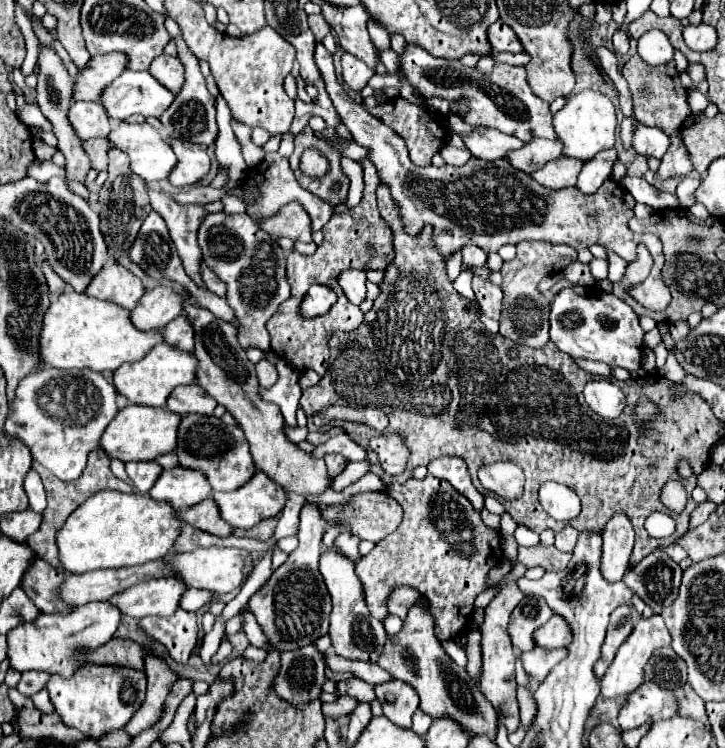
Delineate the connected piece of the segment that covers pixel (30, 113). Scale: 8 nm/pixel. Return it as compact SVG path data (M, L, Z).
M34 102L34 104L24 104L24 106L20 106L18 110L16 110L16 114L24 120L24 124L28 124L28 126L40 126L42 130L46 130L46 132L50 132L52 130L52 122L42 114L42 110L40 110L40 106Z

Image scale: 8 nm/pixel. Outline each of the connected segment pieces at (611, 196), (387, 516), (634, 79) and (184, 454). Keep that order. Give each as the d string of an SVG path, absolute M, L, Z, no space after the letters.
M320 42L316 44L314 60L342 124L360 146L370 148L368 158L376 164L380 180L390 186L392 198L400 206L406 232L416 236L422 226L432 224L432 240L446 258L464 244L476 244L484 252L496 252L502 244L546 240L552 244L566 244L574 250L600 244L626 262L636 260L640 234L628 228L628 220L634 218L636 200L616 180L606 180L592 196L586 196L578 192L578 188L542 188L530 174L518 172L506 158L490 162L472 156L464 166L416 166L408 156L404 140L344 92L342 84L336 80L332 54Z
M362 492L350 498L346 506L326 506L328 522L342 522L362 540L380 542L402 522L402 506L384 492Z
M634 54L624 66L622 66L622 76L626 78L632 98L634 98L634 116L646 124L646 126L656 126L664 134L674 134L686 116L690 116L690 106L686 102L686 90L680 84L678 70L674 62L662 64L662 66L650 66L646 64L638 54Z
M186 414L182 416L180 428L178 428L178 458L180 466L192 468L192 470L202 470L208 480L212 490L222 490L222 492L232 492L246 484L254 472L256 464L254 458L250 456L248 442L244 440L244 432L240 426L228 426L216 416L202 416L202 414Z

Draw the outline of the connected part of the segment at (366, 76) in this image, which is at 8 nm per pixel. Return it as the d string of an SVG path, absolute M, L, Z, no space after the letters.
M346 52L342 56L342 76L344 76L344 82L354 92L360 92L368 84L368 80L374 76L374 70L366 68L366 64L362 64L362 60L354 60L354 56L350 56Z

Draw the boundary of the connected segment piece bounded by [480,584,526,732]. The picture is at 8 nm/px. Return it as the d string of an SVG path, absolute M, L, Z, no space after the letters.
M506 584L494 600L486 608L486 618L482 624L482 654L484 654L484 666L482 666L482 676L480 676L480 690L482 694L492 702L494 710L498 712L498 718L504 722L508 732L514 732L520 726L518 718L518 702L516 702L516 680L514 680L514 652L512 652L512 642L506 632L508 618L516 604L524 598L526 594L516 586L516 584Z

